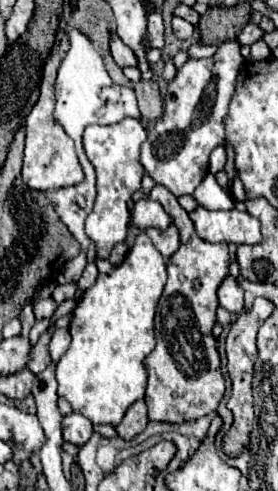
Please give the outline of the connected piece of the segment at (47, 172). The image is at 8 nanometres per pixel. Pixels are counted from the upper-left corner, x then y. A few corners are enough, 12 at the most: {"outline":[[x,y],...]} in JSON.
{"outline":[[68,36],[44,66],[40,100],[26,118],[22,178],[32,190],[84,180],[74,142],[54,124],[54,82]]}

